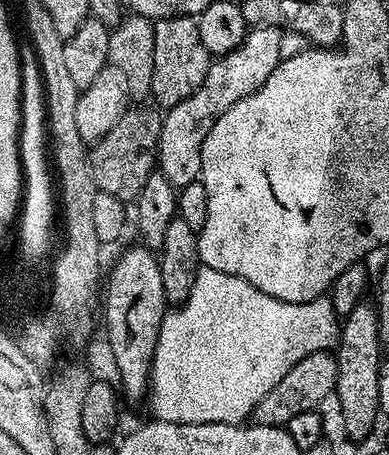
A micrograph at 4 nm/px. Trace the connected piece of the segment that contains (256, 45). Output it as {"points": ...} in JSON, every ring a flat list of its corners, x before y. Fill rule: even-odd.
{"points":[[257,25,249,28,242,43,234,51,221,53,209,64,206,79,182,103,167,110,162,116,162,131,158,135,156,165,158,172,178,191,199,178,202,171,202,143,206,135,218,123,218,119,234,103,246,99,270,79,270,75,280,66,281,55,278,41,281,30,274,25]]}

